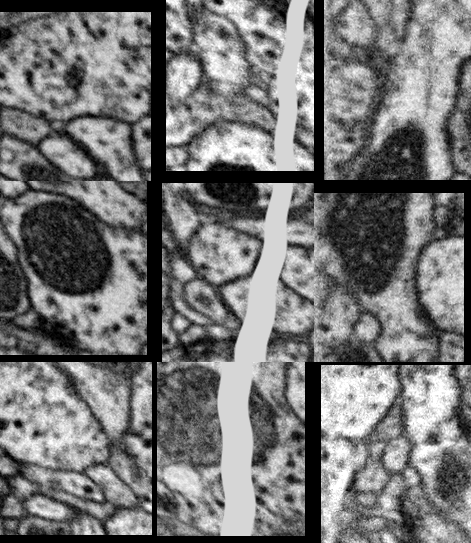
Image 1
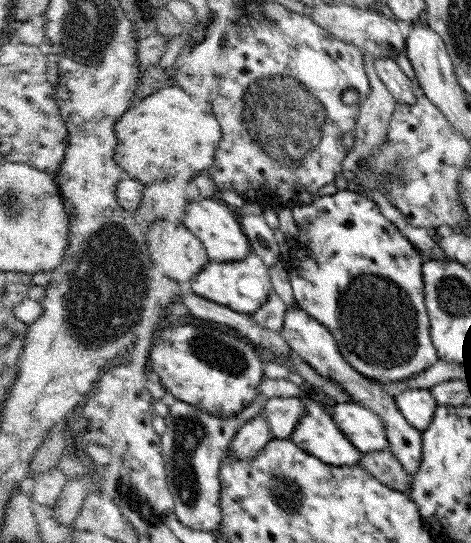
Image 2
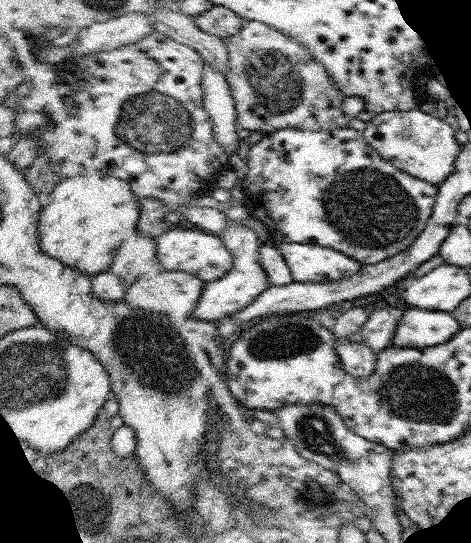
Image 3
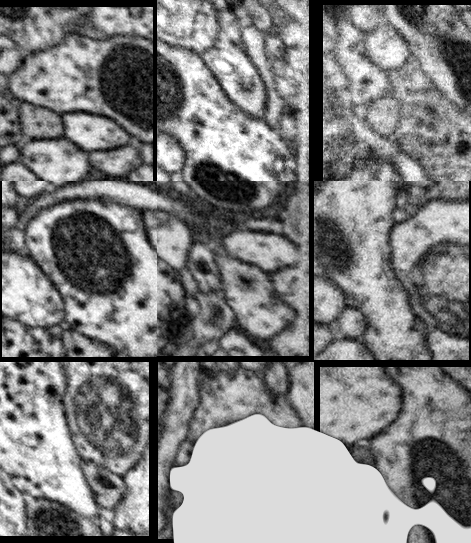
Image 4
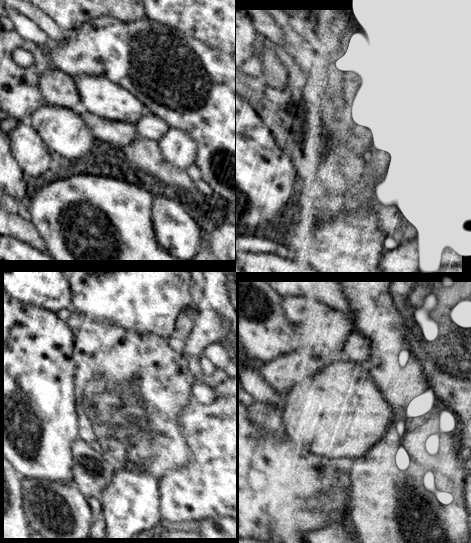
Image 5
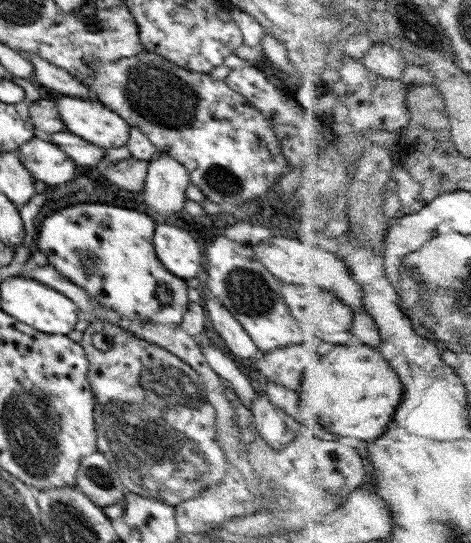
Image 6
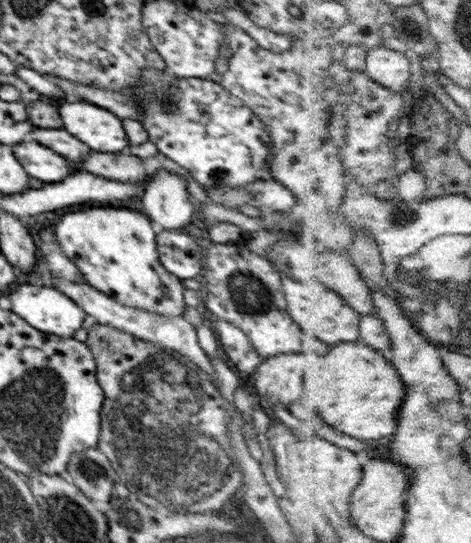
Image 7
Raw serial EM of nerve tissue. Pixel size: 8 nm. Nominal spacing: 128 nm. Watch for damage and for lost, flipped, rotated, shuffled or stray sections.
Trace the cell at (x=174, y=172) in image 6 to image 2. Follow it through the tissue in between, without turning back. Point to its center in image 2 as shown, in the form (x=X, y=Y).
(x=248, y=440)

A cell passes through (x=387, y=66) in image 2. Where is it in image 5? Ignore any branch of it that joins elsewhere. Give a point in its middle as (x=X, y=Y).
(x=92, y=473)

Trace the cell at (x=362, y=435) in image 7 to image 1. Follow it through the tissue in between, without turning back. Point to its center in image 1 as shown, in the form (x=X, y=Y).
(x=348, y=391)

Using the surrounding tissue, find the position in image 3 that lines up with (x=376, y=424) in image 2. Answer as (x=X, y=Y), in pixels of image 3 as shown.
(x=443, y=284)

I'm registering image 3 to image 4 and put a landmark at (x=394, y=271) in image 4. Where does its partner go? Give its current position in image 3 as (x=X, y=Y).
(x=95, y=351)

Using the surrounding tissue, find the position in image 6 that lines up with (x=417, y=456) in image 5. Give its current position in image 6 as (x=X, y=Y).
(x=429, y=429)

